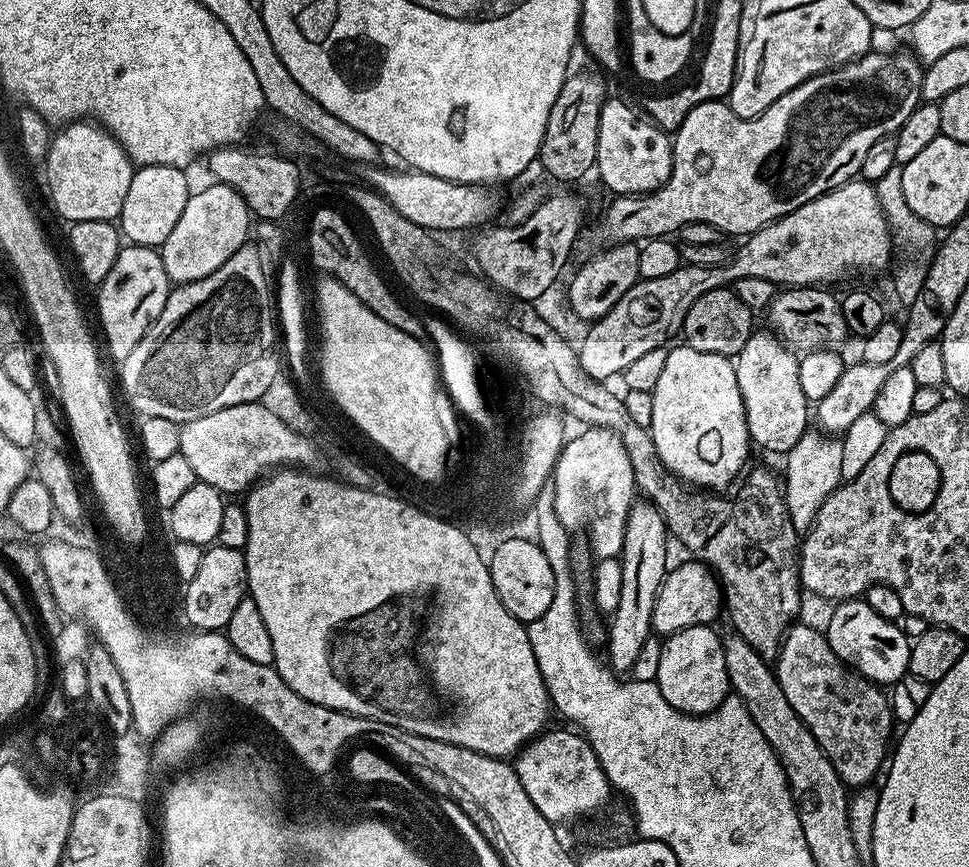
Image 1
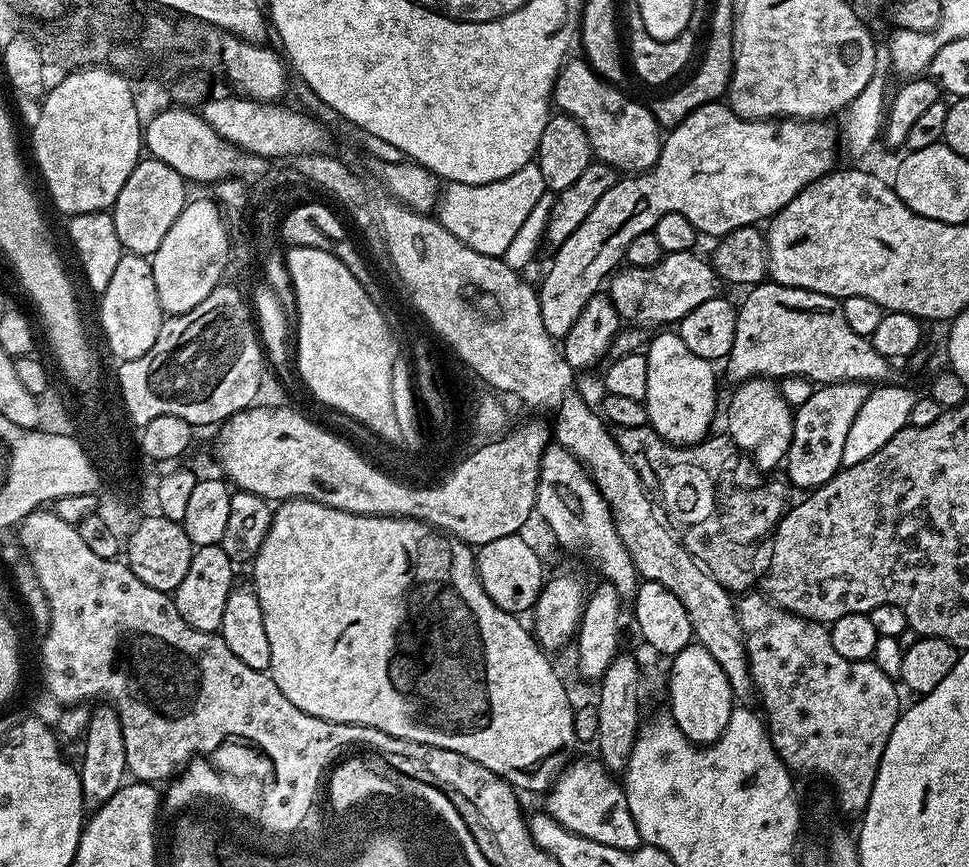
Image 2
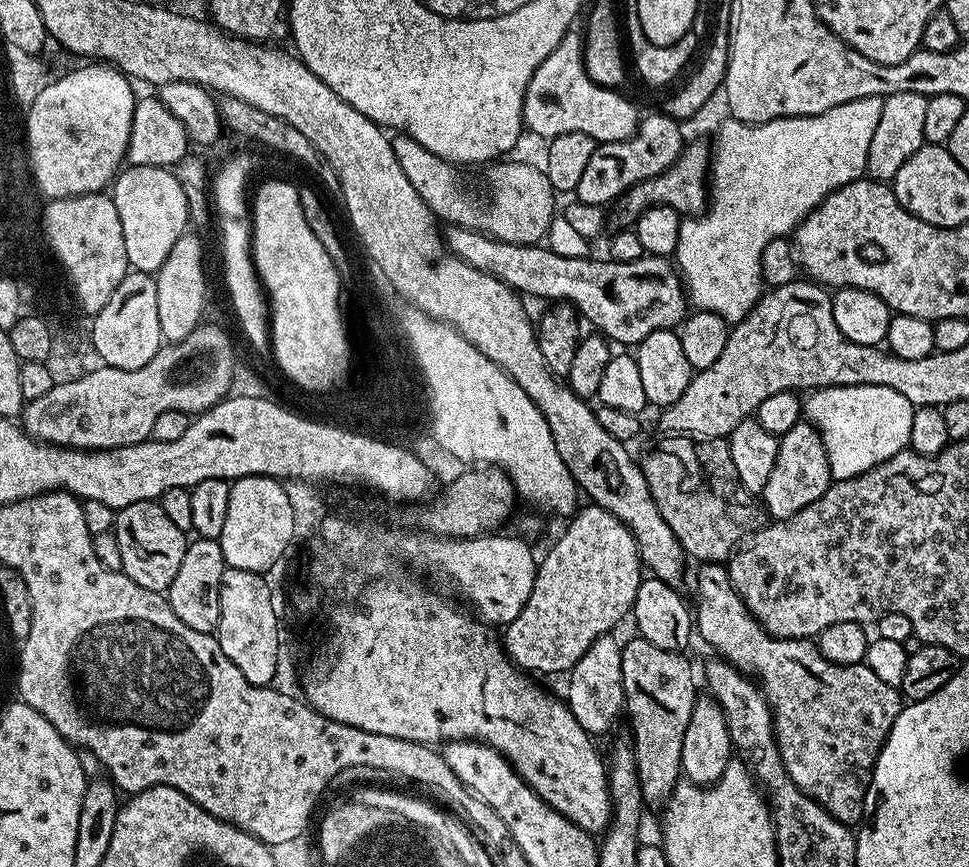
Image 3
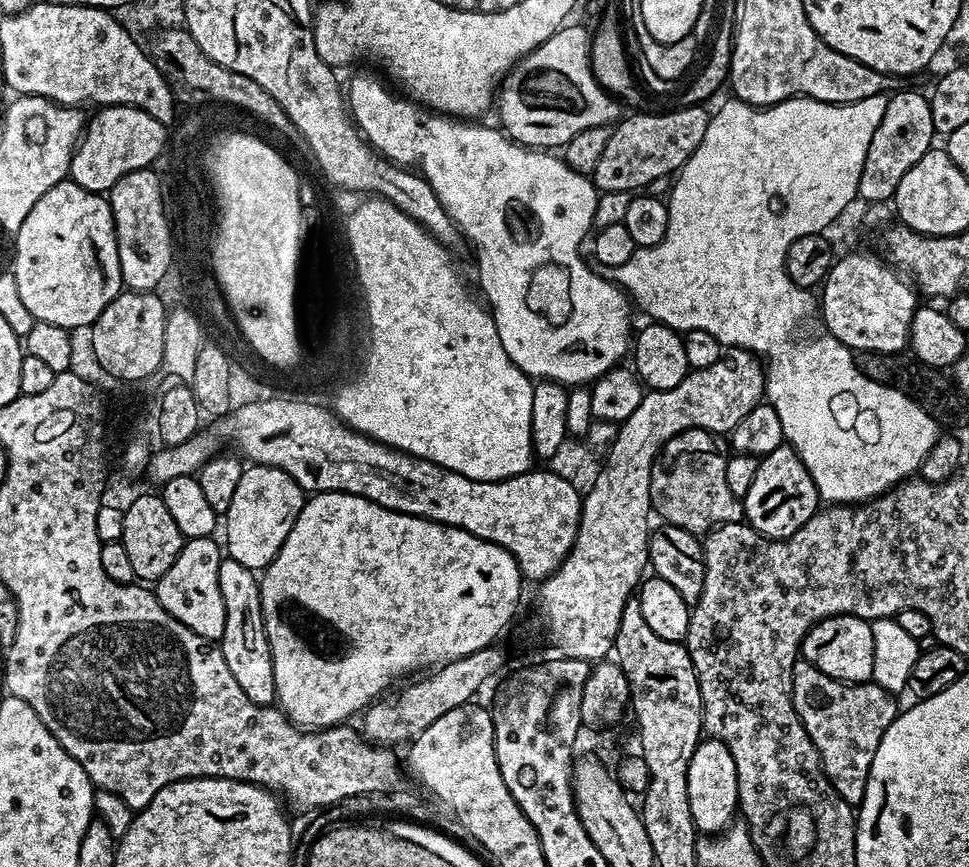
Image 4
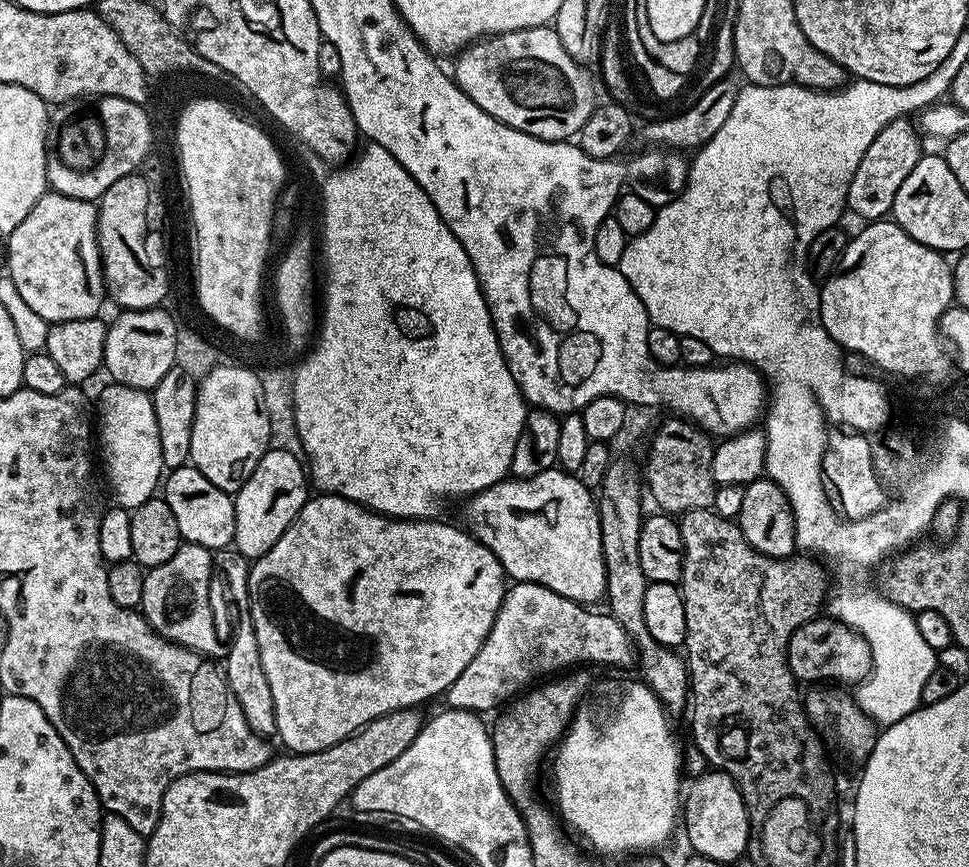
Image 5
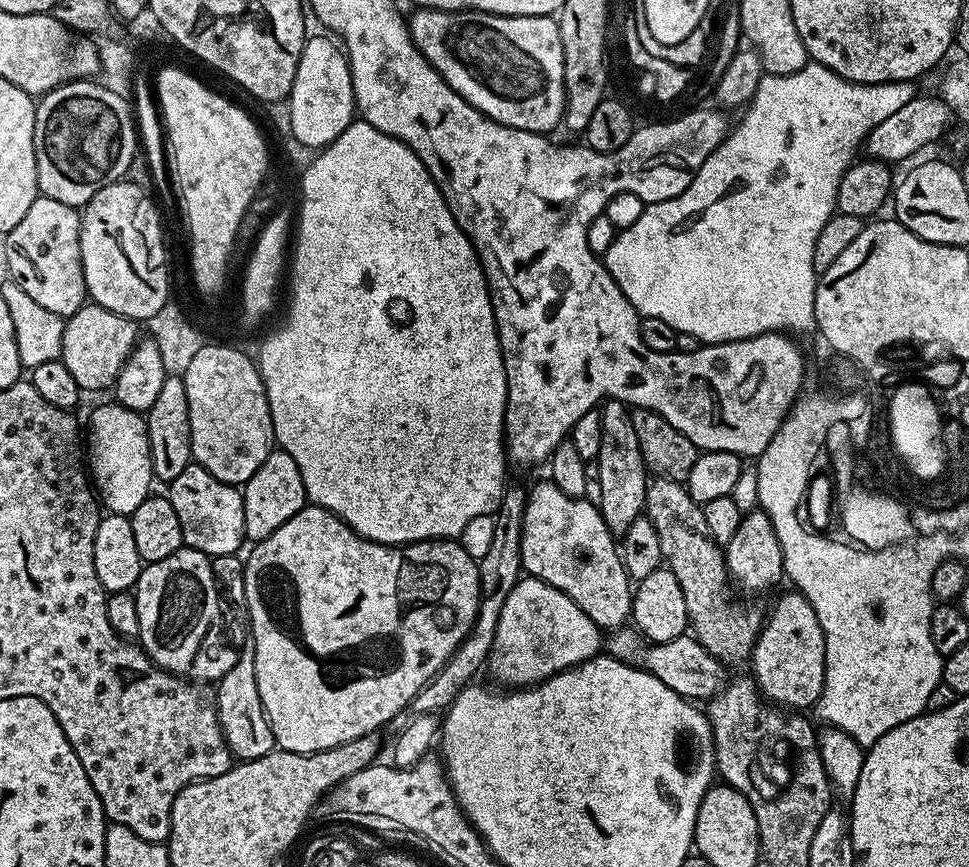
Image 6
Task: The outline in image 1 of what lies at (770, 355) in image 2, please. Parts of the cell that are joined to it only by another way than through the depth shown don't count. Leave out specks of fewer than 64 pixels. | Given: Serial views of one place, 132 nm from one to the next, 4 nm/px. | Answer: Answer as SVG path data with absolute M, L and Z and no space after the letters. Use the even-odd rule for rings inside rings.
M788 286L777 291L776 297L766 309L766 315L769 324L767 327L783 343L796 350L813 352L816 348L835 349L840 346L836 344L842 343L846 337L840 300L820 286Z

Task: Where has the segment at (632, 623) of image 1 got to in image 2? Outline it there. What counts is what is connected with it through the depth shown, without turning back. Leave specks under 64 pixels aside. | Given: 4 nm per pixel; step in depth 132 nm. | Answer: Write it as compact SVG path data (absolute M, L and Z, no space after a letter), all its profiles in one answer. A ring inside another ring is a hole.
M627 650L621 651L606 668L603 676L598 681L600 693L596 696L596 726L598 728L598 758L603 761L608 770L614 774L623 773L633 752L633 744L636 741L642 715L640 716L640 664Z

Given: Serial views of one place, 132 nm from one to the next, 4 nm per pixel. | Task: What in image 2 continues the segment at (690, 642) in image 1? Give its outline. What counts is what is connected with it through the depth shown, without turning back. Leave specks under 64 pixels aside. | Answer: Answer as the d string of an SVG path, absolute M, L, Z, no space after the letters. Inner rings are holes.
M698 643L687 644L682 651L671 657L672 669L668 672L668 704L673 722L686 734L691 744L713 744L726 730L734 707L732 687L722 674L722 666L714 662L710 650Z

